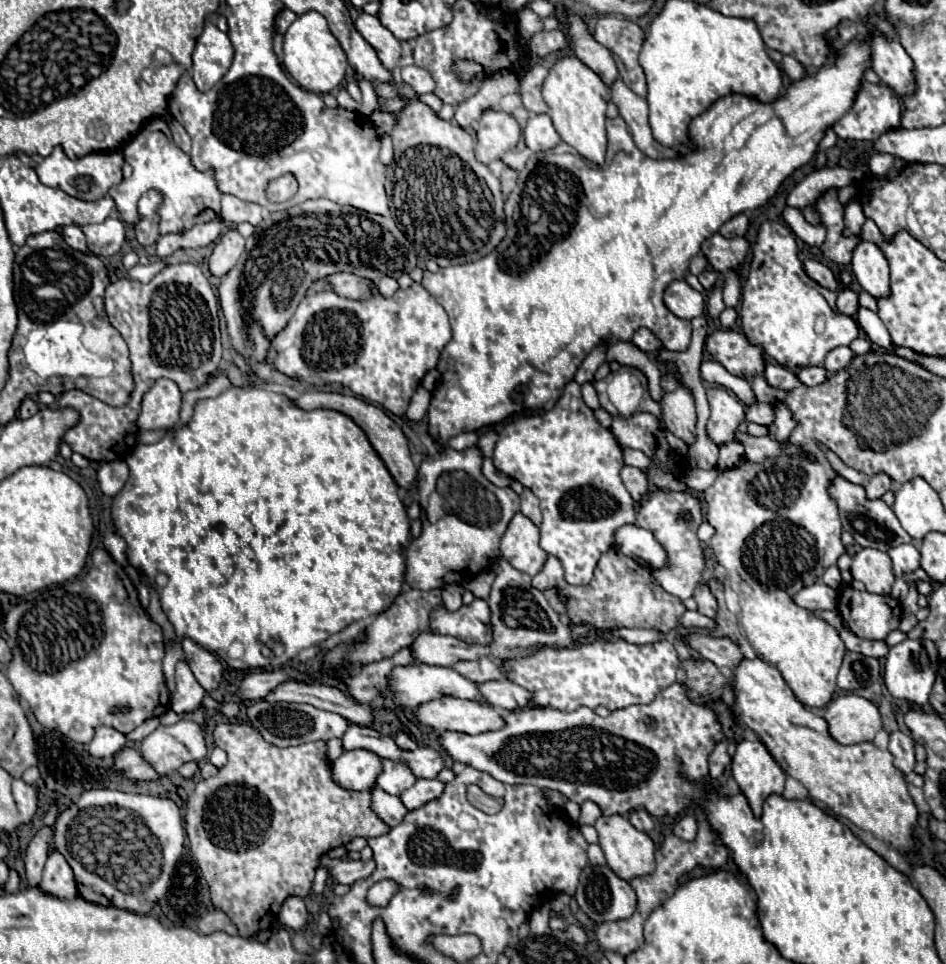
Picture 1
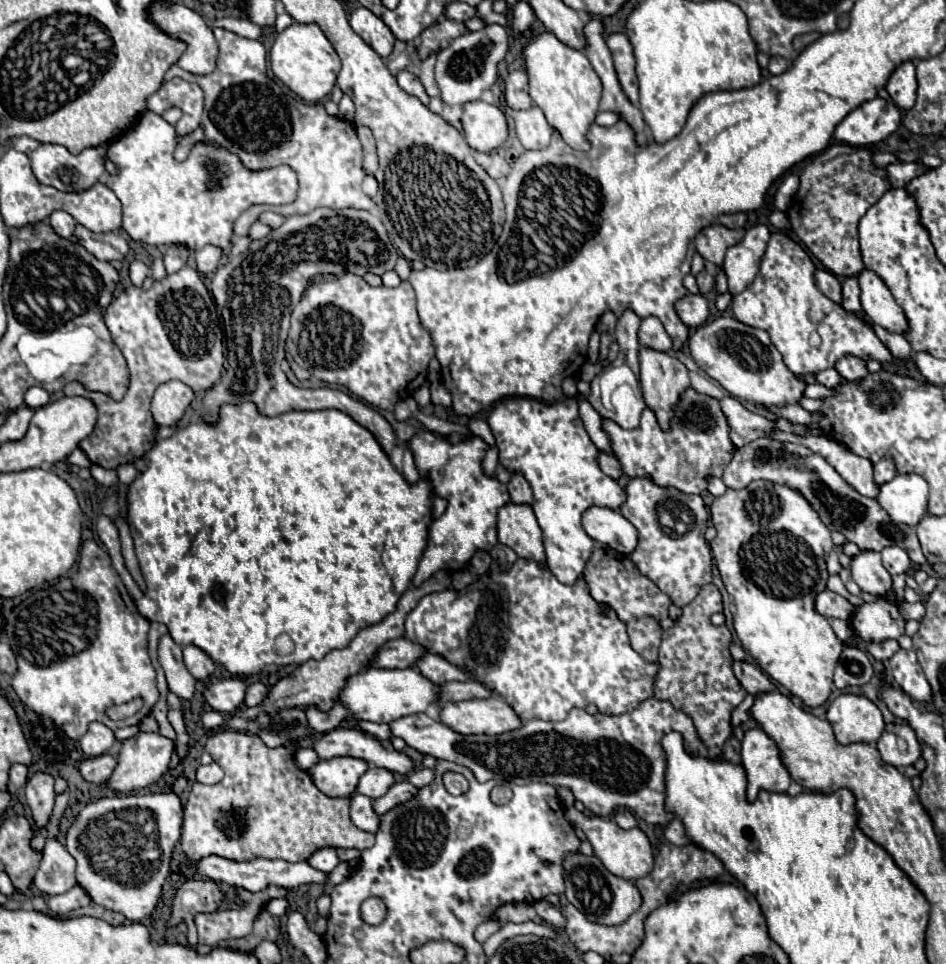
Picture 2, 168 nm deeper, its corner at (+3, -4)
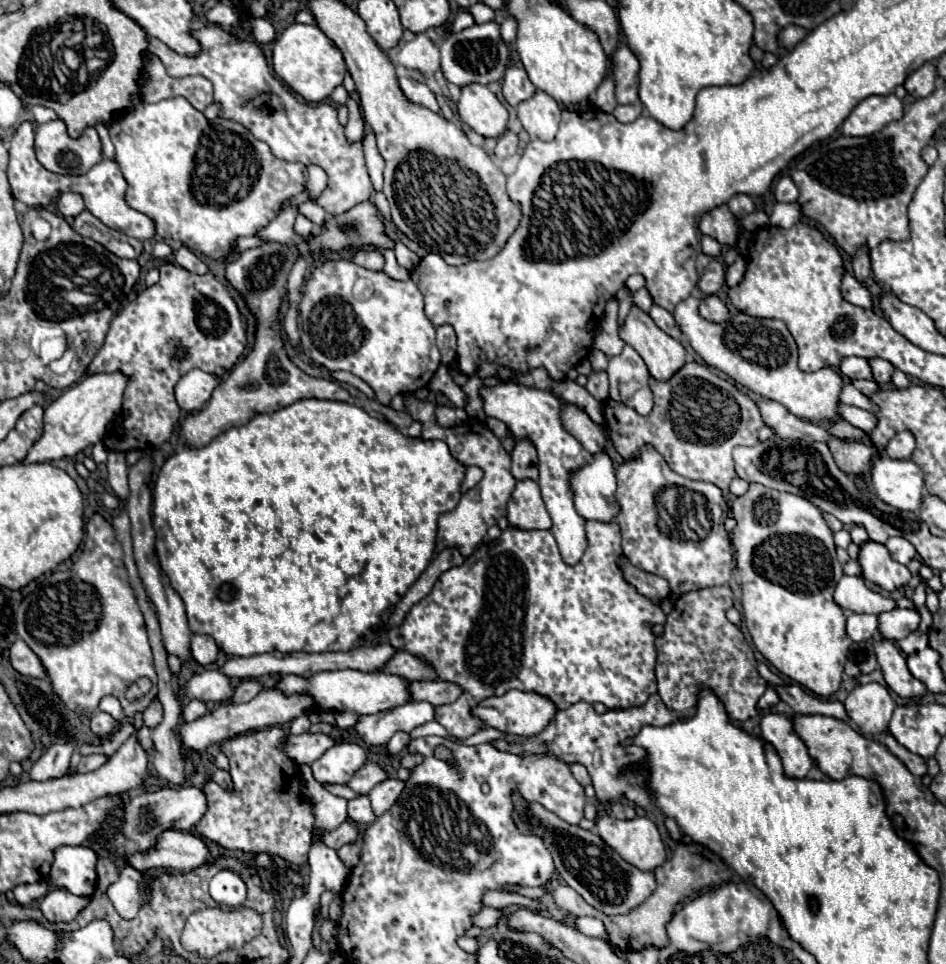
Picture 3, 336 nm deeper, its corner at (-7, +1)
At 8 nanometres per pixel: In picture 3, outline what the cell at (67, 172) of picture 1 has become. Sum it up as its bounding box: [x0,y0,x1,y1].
[36,119,102,175]

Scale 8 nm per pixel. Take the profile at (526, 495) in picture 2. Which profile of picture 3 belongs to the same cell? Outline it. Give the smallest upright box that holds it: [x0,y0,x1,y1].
[512,439,538,479]

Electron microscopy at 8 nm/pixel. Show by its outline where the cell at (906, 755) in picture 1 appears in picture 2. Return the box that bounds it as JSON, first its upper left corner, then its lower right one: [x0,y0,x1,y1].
[878,724,920,768]

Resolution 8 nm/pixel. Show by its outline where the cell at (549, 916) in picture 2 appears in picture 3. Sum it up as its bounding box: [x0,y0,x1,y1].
[576,917,610,943]

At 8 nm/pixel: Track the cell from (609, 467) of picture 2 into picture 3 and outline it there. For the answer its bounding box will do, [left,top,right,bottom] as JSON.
[560,403,608,453]

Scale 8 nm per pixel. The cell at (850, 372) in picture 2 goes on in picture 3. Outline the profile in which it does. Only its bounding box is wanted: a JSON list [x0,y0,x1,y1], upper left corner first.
[870,359,894,385]

